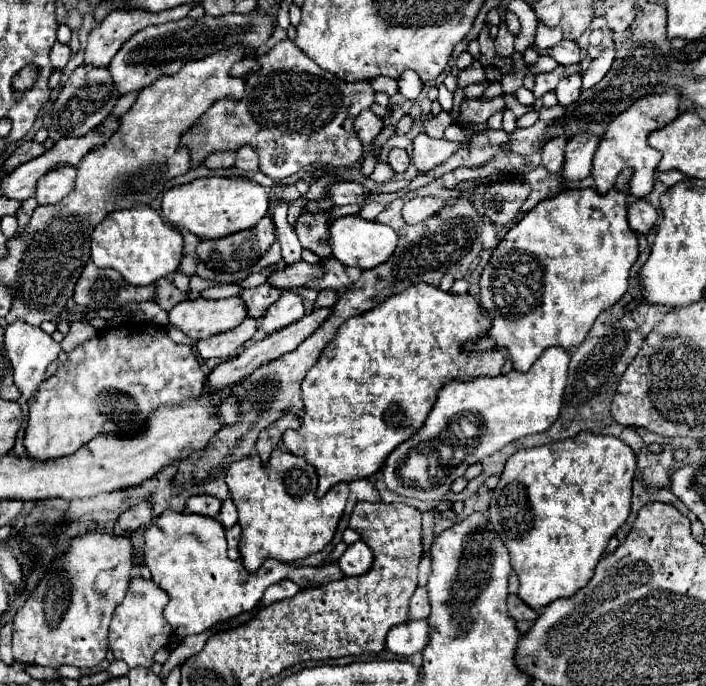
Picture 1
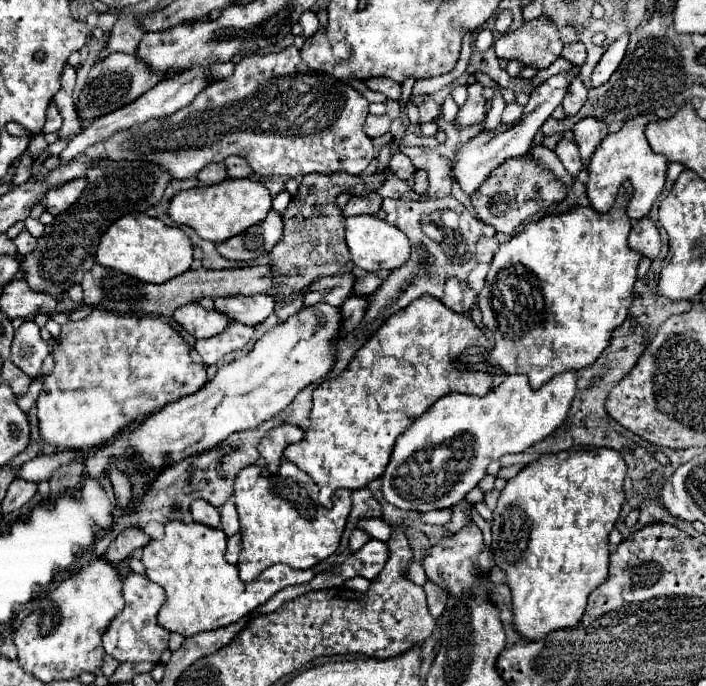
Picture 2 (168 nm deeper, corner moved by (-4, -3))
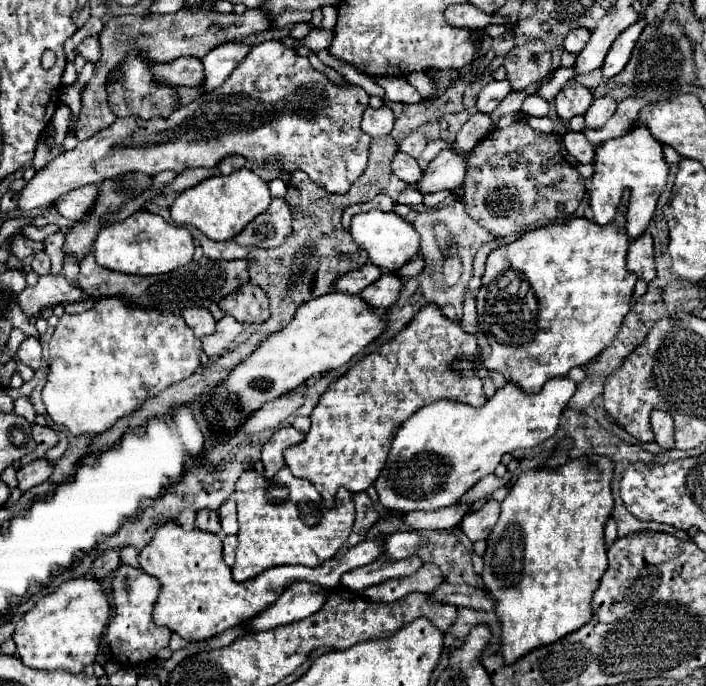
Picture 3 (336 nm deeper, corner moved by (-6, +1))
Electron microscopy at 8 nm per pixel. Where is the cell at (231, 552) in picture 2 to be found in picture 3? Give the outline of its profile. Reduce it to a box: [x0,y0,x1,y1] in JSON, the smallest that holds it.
[222,536,238,566]

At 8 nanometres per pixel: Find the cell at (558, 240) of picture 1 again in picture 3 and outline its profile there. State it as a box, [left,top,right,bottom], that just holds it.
[476,218,636,394]

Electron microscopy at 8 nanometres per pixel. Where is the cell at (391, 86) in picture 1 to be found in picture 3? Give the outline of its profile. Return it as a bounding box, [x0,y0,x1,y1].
[376,76,422,104]

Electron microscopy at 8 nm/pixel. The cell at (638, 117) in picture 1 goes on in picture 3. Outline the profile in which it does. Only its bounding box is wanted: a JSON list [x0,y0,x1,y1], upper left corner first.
[588,126,668,240]

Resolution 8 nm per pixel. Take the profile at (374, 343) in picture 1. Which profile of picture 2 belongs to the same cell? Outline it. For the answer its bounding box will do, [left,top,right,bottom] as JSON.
[284,296,492,506]

